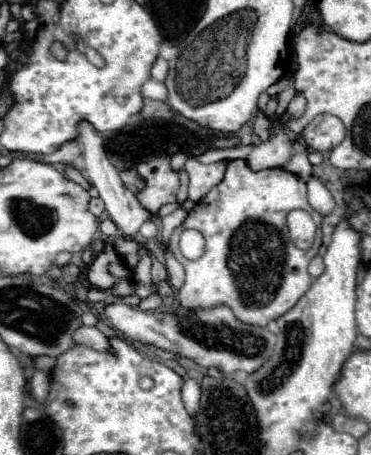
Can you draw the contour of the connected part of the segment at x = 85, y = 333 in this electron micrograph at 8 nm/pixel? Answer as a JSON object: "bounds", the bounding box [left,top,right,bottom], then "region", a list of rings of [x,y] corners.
{"bounds":[74,327,108,351],"region":[[[78,327],[78,331],[74,331],[74,343],[98,349],[98,351],[108,351],[108,339],[106,335],[102,335],[96,327]]]}

